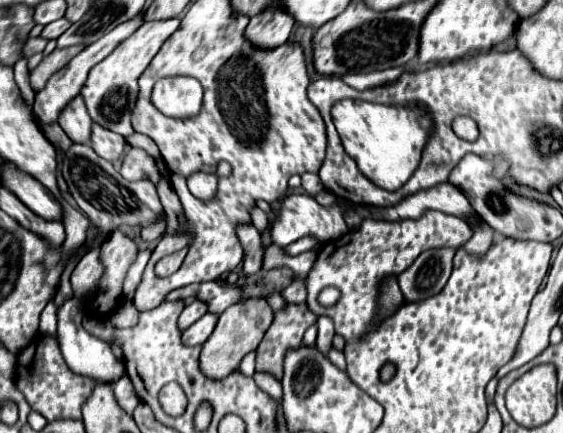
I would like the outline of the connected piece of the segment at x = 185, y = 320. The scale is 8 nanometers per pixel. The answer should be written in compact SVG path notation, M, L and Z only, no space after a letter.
M194 300L194 302L188 304L188 306L182 310L182 314L178 316L178 328L180 328L180 330L186 330L186 328L192 326L198 318L202 318L206 312L208 312L206 304L200 302L200 300Z

